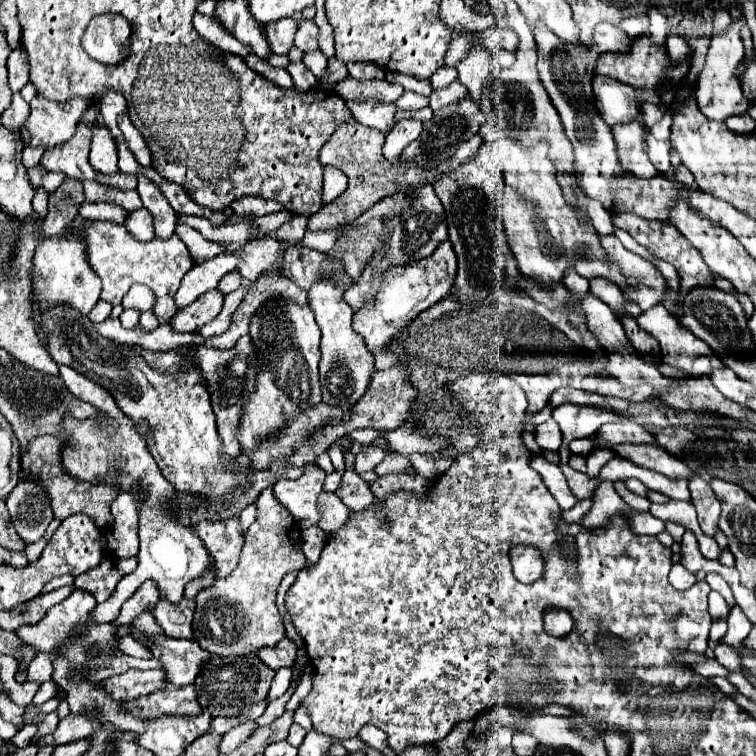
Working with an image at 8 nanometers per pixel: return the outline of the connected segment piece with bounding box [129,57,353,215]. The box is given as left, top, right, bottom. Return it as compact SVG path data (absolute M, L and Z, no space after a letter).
M241 57L239 69L243 69L243 129L247 129L247 137L243 137L243 149L239 149L235 173L231 173L223 185L203 185L203 181L199 181L199 173L191 173L191 169L187 169L187 165L179 165L179 161L167 161L167 153L163 153L163 149L159 149L159 145L147 137L143 121L135 117L135 105L129 105L131 123L143 133L151 149L153 169L163 179L183 185L193 201L213 211L229 207L237 197L261 195L265 199L283 203L283 207L289 211L307 215L317 213L321 209L323 189L323 167L319 163L319 151L329 135L337 129L337 125L353 117L351 111L341 97L327 97L327 91L323 89L311 89L307 93L291 89L291 99L287 99L289 89L281 89L263 75L251 71Z

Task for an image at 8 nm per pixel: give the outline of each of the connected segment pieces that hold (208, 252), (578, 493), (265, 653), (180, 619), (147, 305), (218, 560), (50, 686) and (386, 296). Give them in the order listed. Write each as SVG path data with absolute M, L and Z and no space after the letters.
M177 225L175 233L179 233L179 237L187 243L187 247L189 247L195 261L211 259L213 255L219 255L219 253L225 251L225 245L205 239L197 229L193 229L189 225Z
M561 465L561 471L563 471L565 479L567 479L569 489L573 491L573 495L575 495L579 501L593 495L595 485L597 485L597 479L589 479L585 473L573 471L569 465Z
M283 639L279 641L275 647L267 647L267 649L259 649L259 659L271 667L271 669L281 669L281 667L291 667L297 655L297 647L291 639Z
M183 597L183 601L177 605L159 599L153 609L163 631L169 637L177 637L177 639L191 639L193 637L193 629L191 629L193 611L195 611L195 603L187 597Z
M141 284L132 285L122 300L124 309L133 308L141 312L151 309L154 303L155 295L153 291Z
M227 519L227 521L203 521L195 529L199 539L203 541L205 549L215 559L217 577L225 577L237 567L239 553L243 547L243 531L239 525L239 519Z
M51 679L51 681L45 681L43 685L41 685L41 689L37 691L37 695L33 697L33 703L35 705L43 705L45 701L49 701L51 697L55 697L57 695L57 683Z
M449 241L441 243L435 249L435 253L427 259L411 261L403 267L387 269L387 273L383 273L383 277L381 277L381 289L377 291L375 299L369 301L369 305L365 305L363 309L355 311L353 329L359 335L363 335L367 349L371 353L385 351L383 347L389 345L393 335L397 335L407 323L411 323L411 319L417 313L425 311L427 307L435 305L437 301L441 301L443 297L447 297L451 293L455 273L457 273L457 257L455 257L455 251Z

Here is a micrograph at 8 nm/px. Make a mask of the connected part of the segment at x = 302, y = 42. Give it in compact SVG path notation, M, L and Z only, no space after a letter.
M293 15L293 19L297 21L297 33L295 33L295 47L299 47L301 51L313 51L317 49L317 27L313 25L313 21L303 19L303 15Z

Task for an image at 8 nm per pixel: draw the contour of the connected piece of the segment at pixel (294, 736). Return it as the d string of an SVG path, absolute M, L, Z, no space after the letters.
M293 723L291 725L291 731L289 731L289 737L287 737L287 741L289 741L289 745L293 745L293 747L299 747L301 743L303 743L303 737L307 735L307 731L303 729L303 727L299 727L297 723Z

